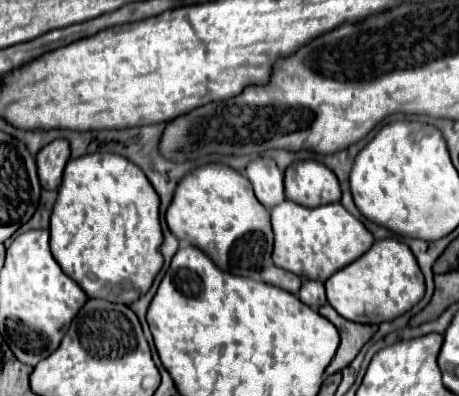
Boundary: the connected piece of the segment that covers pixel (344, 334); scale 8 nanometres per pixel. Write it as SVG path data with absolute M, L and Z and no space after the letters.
M323 305L319 309L319 313L323 317L327 317L339 331L341 335L341 345L337 349L337 355L333 357L333 363L329 363L329 367L325 369L327 375L333 375L341 369L345 369L359 353L359 349L371 339L371 335L377 331L377 325L361 325L361 323L353 323L343 319L331 305Z

